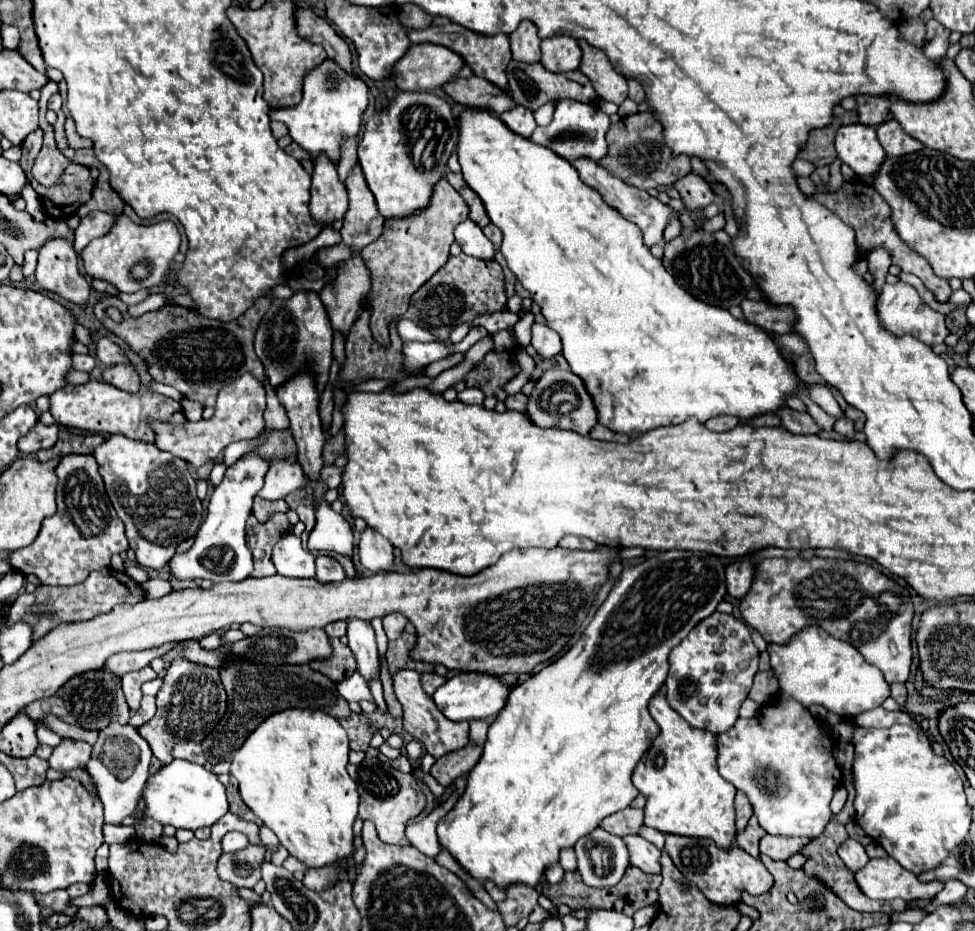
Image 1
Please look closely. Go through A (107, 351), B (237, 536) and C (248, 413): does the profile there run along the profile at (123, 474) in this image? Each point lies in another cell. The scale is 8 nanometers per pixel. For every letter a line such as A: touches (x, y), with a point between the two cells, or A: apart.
A: apart
B: touches (200, 525)
C: touches (169, 451)

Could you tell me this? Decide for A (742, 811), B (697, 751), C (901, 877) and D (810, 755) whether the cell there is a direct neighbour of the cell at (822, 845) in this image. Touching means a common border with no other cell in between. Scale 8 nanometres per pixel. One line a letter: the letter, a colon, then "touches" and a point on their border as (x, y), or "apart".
A: apart
B: apart
C: touches (875, 899)
D: touches (822, 831)

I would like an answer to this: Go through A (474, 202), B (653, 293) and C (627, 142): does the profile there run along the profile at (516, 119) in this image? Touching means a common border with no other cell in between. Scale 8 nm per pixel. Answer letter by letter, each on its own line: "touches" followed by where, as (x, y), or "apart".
A: apart
B: touches (512, 130)
C: apart

